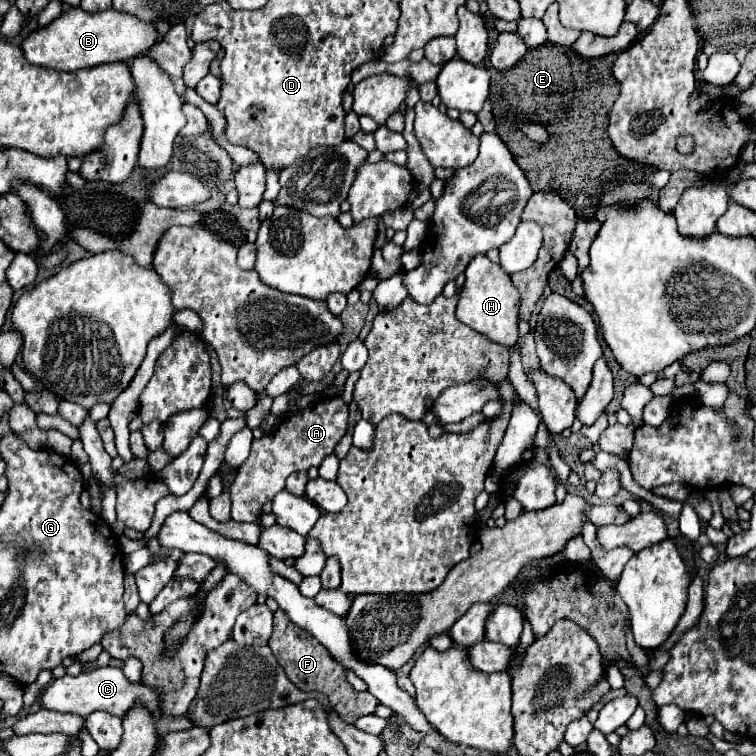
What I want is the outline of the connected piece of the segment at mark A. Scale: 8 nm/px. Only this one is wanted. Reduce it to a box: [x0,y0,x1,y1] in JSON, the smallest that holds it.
[231,397,347,521]

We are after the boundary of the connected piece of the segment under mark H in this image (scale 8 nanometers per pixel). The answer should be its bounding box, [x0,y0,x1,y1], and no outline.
[457,255,519,347]

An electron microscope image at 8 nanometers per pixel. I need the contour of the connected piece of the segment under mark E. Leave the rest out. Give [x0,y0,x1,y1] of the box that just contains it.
[489,43,627,217]

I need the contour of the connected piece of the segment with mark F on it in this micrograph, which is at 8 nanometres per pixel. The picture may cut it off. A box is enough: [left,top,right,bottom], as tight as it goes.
[269,609,379,723]

